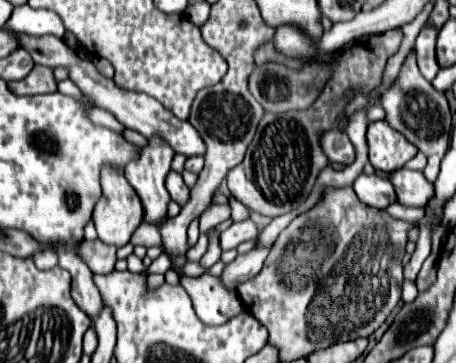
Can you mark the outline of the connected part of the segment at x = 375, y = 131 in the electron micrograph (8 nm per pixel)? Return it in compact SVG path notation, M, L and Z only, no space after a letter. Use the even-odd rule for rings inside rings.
M386 121L370 123L366 141L370 163L374 165L374 169L386 173L404 167L404 163L418 153L416 145L412 145L402 133L392 129Z

